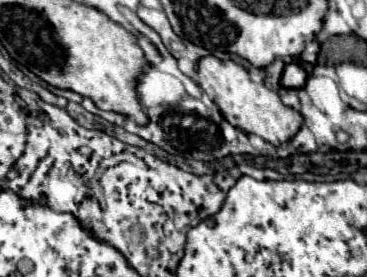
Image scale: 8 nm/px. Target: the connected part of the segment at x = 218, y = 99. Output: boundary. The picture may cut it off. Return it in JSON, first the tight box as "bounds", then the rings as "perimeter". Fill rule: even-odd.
{"bounds":[197,56,303,146],"perimeter":[[[215,56],[201,58],[197,68],[197,84],[219,106],[219,110],[223,112],[229,124],[241,128],[247,134],[257,134],[265,142],[271,142],[273,146],[289,142],[303,124],[303,116],[297,110],[285,106],[277,92],[269,90],[263,84],[255,84],[249,78],[249,72],[233,60],[223,62]]]}

